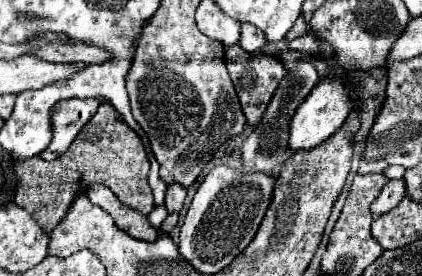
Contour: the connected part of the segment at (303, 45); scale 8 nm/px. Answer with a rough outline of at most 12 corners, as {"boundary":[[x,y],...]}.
{"boundary":[[313,35],[289,41],[289,49],[323,55]]}

